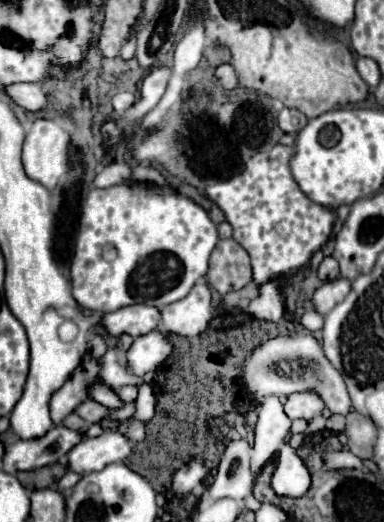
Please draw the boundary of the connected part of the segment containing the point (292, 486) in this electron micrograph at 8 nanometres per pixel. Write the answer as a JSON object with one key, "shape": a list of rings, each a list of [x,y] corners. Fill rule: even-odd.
{"shape":[[[288,444],[282,446],[274,474],[272,474],[272,490],[278,496],[298,498],[310,488],[310,472],[304,466],[302,458]]]}

